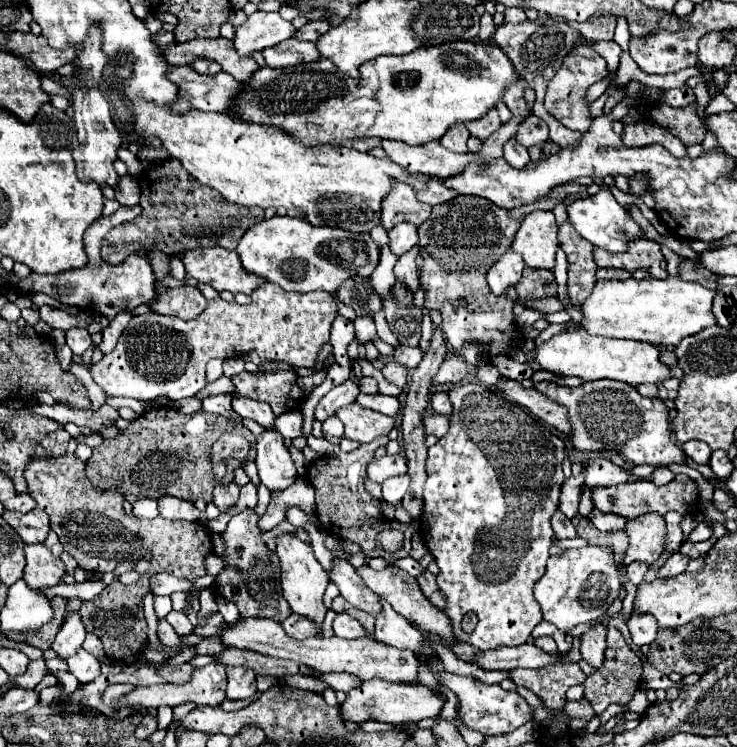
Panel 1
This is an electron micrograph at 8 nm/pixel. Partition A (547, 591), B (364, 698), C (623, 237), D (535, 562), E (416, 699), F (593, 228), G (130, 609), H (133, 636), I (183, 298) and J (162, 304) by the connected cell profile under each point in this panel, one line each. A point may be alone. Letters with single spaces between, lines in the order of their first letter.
A
B E
C F
D
G H
I J

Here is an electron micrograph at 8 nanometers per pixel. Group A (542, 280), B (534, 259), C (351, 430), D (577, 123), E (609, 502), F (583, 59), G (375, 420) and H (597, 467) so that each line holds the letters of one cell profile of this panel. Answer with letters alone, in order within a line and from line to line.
A
B
C G
D F
E
H

